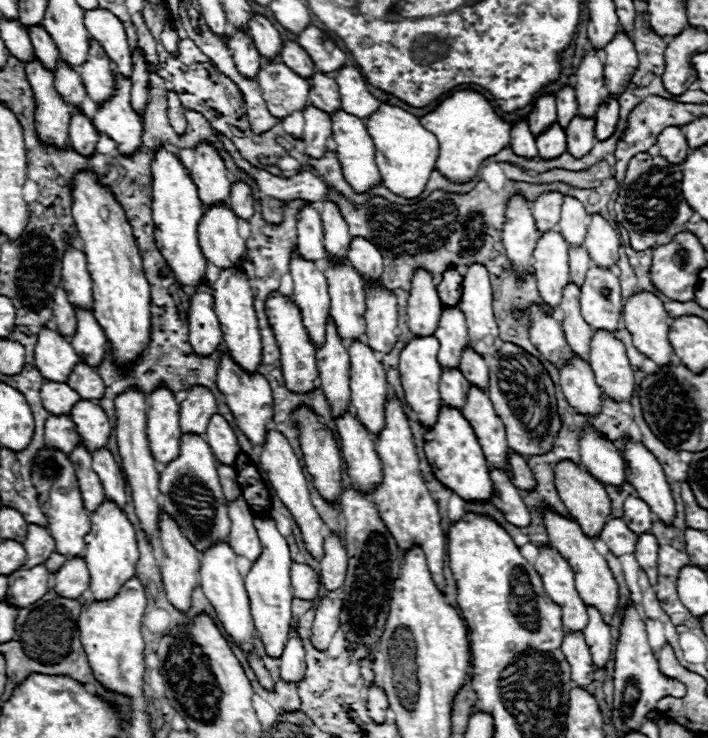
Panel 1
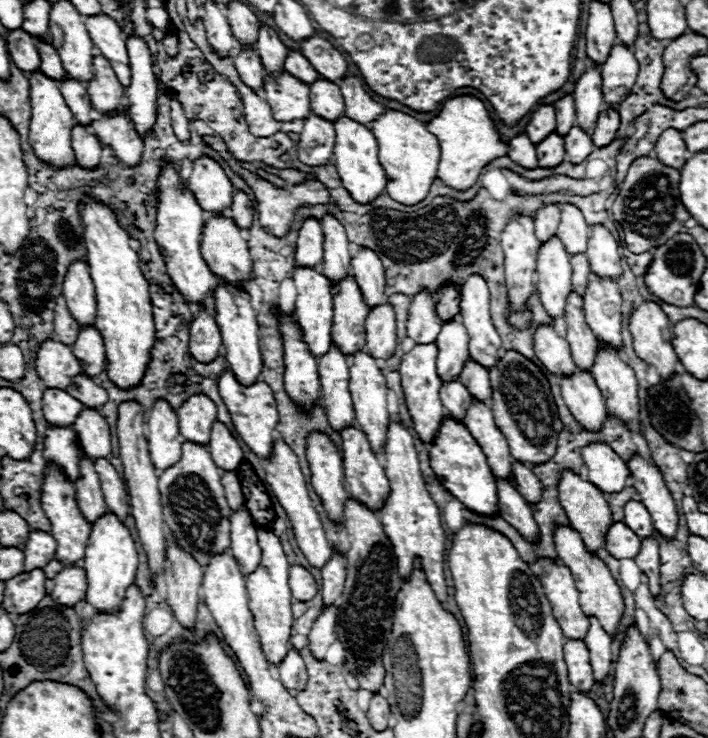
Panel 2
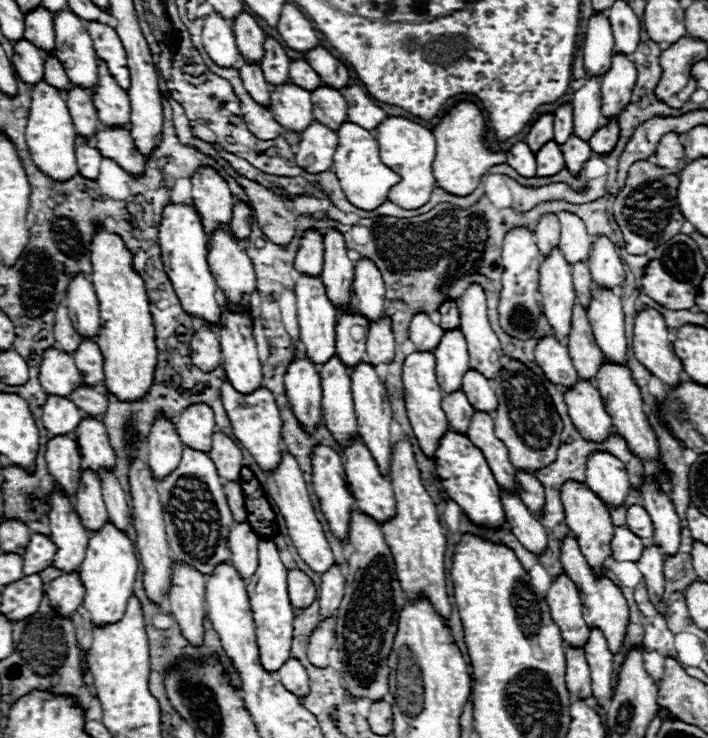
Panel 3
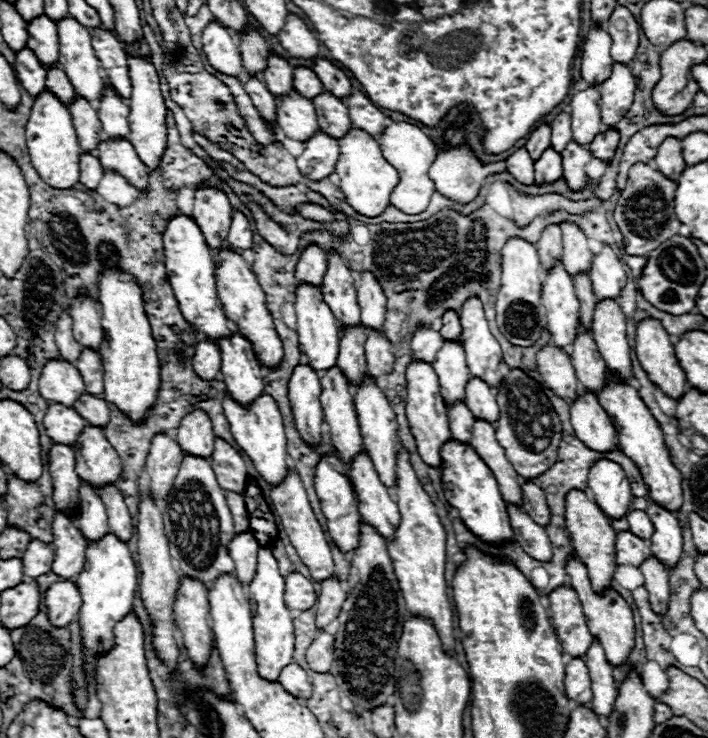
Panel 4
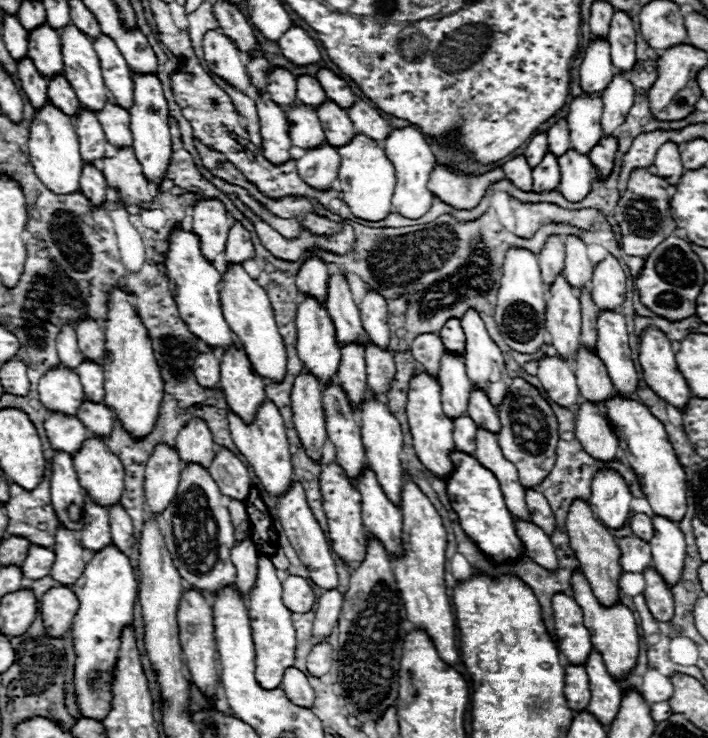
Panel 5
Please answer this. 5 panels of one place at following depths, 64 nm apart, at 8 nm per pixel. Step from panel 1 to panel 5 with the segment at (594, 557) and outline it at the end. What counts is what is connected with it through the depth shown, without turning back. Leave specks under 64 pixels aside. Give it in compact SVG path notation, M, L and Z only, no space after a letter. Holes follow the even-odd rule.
M576 568L574 576L572 576L572 592L576 602L582 608L584 614L584 624L590 630L592 636L592 644L596 650L600 650L604 664L608 666L608 672L618 680L620 676L624 676L634 664L636 664L636 656L638 656L638 626L636 620L632 616L632 610L628 606L624 606L622 602L616 602L612 606L602 606L596 596L592 594L588 580L584 578L582 570Z

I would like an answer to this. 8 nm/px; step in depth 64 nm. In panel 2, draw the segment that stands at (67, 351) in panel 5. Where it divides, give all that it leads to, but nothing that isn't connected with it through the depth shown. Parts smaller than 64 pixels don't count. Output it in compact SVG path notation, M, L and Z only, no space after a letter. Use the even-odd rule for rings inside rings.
M60 294L56 298L56 308L54 308L54 338L72 346L76 336L78 336L78 322L68 312L68 304Z

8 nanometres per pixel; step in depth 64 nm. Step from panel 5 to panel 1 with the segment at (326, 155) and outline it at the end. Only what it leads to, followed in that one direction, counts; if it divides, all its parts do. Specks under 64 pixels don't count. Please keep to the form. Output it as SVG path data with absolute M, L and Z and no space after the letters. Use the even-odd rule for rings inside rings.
M308 104L308 108L304 108L302 114L304 114L304 120L306 120L304 134L302 134L304 150L318 158L326 150L326 142L332 134L330 116L326 112L320 112L320 108L316 108L312 104Z

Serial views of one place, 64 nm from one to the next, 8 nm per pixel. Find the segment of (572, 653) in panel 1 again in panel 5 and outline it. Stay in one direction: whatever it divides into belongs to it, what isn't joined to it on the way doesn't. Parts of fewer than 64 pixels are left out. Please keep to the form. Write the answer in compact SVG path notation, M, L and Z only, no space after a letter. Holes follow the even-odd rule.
M572 664L566 666L564 696L574 712L586 710L592 694L590 694L590 680L584 666L572 666Z

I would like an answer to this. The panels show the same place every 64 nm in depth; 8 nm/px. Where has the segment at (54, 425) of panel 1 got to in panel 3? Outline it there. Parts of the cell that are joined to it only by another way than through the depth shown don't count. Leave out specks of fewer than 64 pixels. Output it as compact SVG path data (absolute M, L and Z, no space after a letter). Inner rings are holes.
M54 436L46 444L48 470L56 484L68 494L74 494L80 484L80 450L76 436Z

